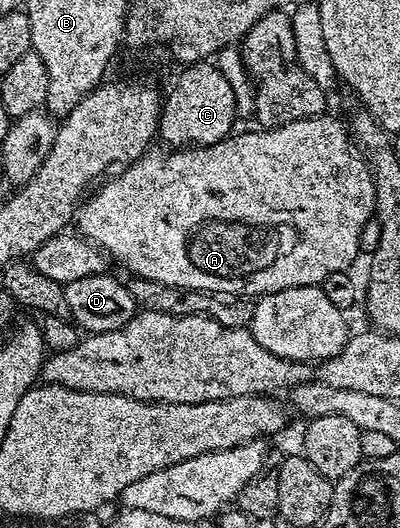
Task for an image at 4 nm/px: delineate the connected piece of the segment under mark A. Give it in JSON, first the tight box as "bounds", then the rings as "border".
{"bounds":[77,112,375,296],"border":[[[324,112],[316,118],[302,118],[284,126],[254,129],[247,130],[244,134],[232,133],[217,144],[175,148],[167,152],[171,154],[162,154],[156,148],[147,150],[143,157],[131,165],[123,166],[116,178],[108,177],[102,183],[104,186],[80,205],[77,211],[78,233],[94,242],[114,261],[116,258],[125,269],[132,270],[130,273],[134,277],[157,280],[161,284],[169,284],[182,290],[202,290],[216,296],[262,296],[281,292],[285,288],[319,286],[325,276],[333,276],[333,272],[350,271],[355,258],[360,257],[361,228],[365,228],[375,212],[375,185],[371,169],[355,149],[344,119],[342,122],[341,119],[334,118],[331,112]]]}

